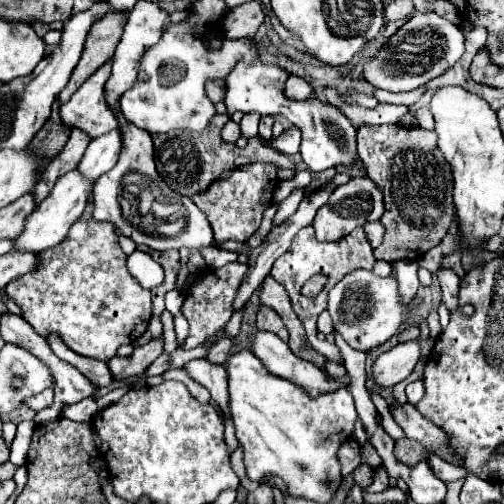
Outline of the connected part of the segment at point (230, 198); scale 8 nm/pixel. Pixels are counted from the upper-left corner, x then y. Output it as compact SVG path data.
M250 163L248 167L234 169L230 177L214 181L206 191L192 195L192 201L200 211L206 213L210 227L214 231L214 243L220 245L228 239L232 241L248 241L250 235L258 229L262 221L264 209L272 203L272 191L278 183L276 165L270 163Z

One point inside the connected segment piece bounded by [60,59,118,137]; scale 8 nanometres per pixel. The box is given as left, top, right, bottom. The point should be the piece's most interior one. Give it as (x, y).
(87, 109)

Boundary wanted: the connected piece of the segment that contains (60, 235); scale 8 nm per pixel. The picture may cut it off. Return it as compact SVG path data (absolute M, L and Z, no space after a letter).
M78 169L68 171L66 175L62 175L56 181L50 195L26 219L26 227L24 227L22 235L14 241L14 249L44 251L44 249L50 249L50 247L62 243L62 239L66 237L66 231L70 231L70 227L78 221L78 217L86 209L88 197L92 195L92 189L94 189L94 183L90 183L90 179L82 179L82 175L78 175Z

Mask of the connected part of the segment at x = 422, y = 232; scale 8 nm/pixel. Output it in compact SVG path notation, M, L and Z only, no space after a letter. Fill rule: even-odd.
M364 125L358 131L358 153L368 169L368 177L378 181L384 191L384 215L382 223L386 227L386 235L380 247L374 249L376 259L398 259L404 257L404 249L416 251L416 255L424 255L432 247L436 247L450 227L450 219L454 213L452 203L452 169L446 163L442 151L438 149L434 131L426 131L422 127L404 129L398 125Z

